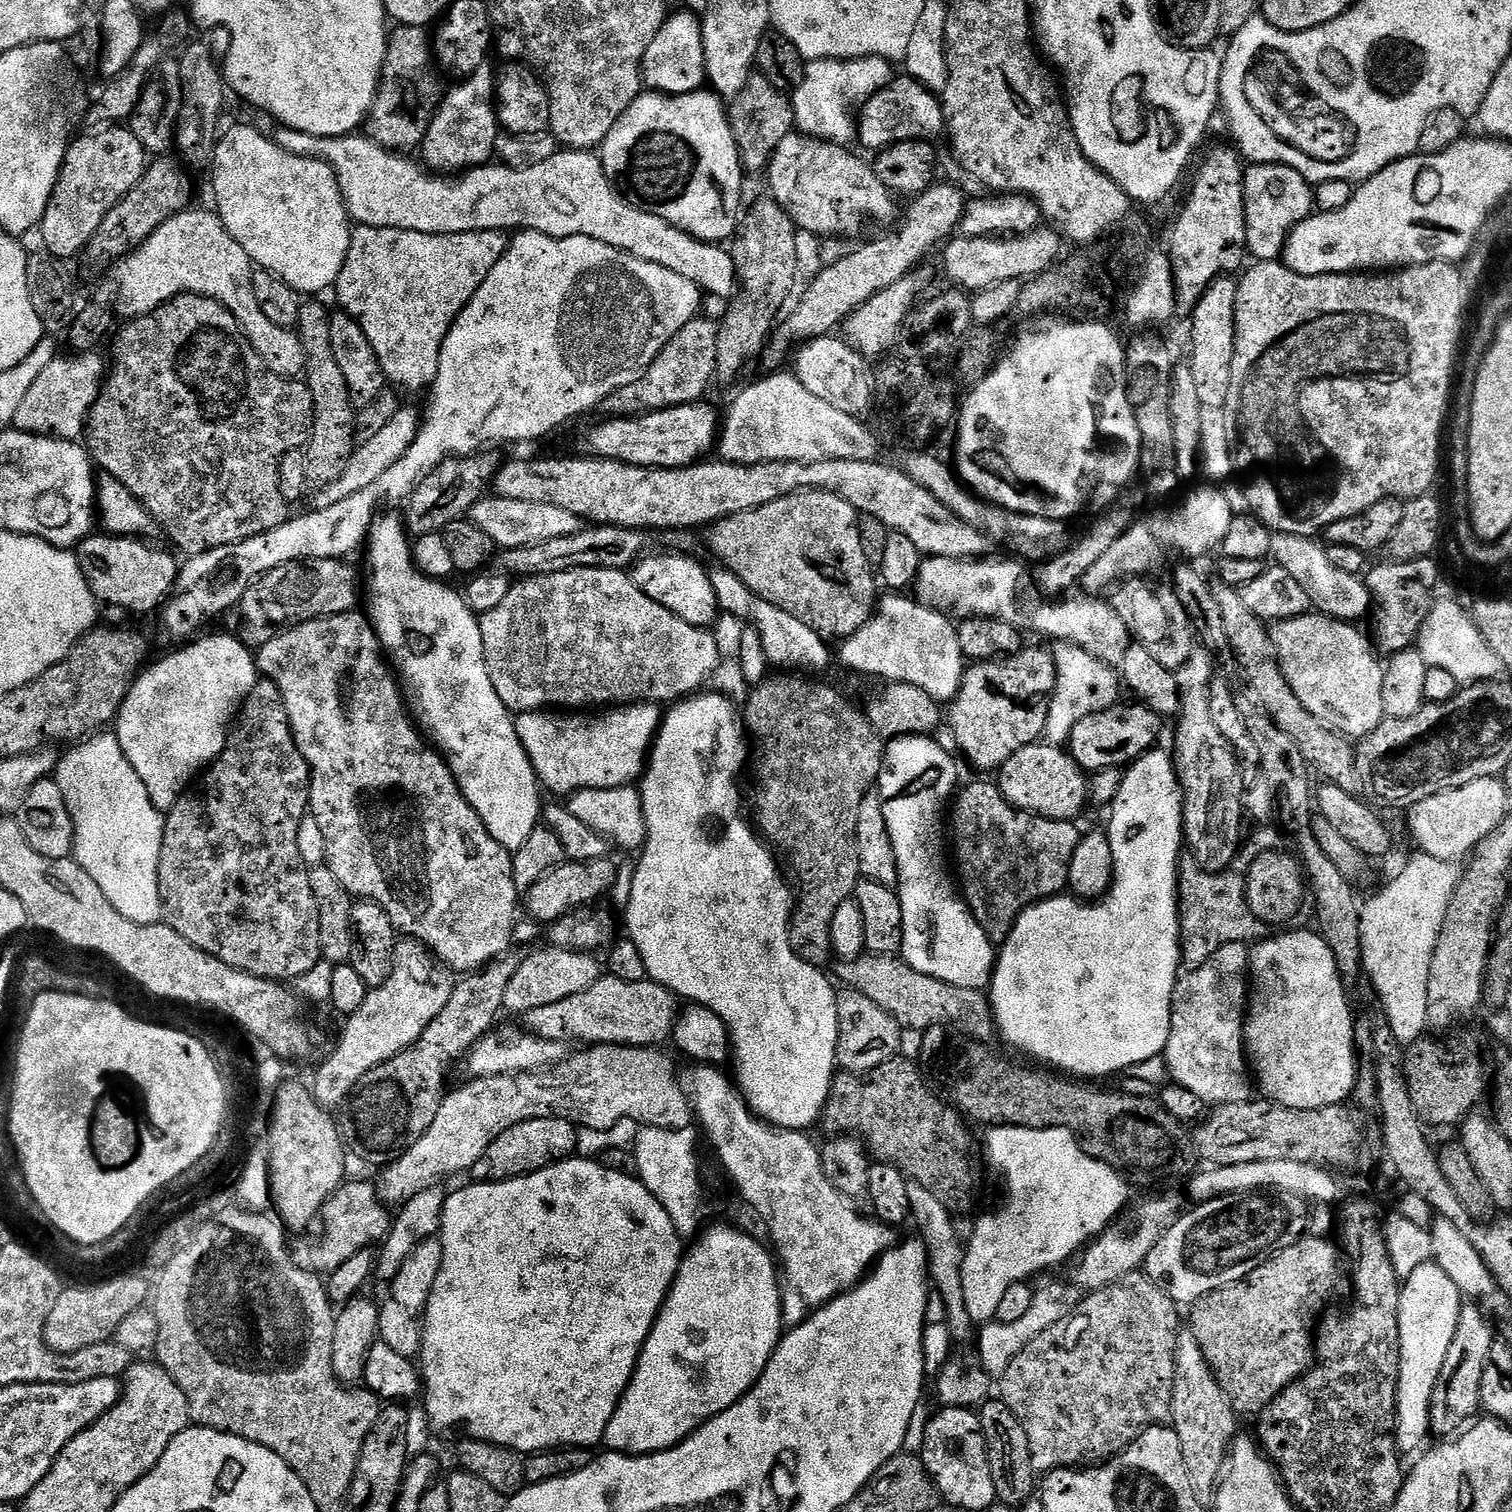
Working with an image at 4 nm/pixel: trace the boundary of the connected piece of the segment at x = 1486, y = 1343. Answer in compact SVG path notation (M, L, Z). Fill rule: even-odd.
M1468 1302L1465 1303L1460 1315L1458 1330L1454 1334L1454 1342L1450 1346L1450 1354L1442 1366L1442 1374L1434 1386L1432 1395L1430 1432L1433 1437L1455 1437L1477 1415L1475 1412L1481 1411L1482 1372L1486 1370L1486 1358L1490 1358L1490 1346L1494 1339L1492 1324L1484 1317L1483 1311L1485 1312L1483 1307Z

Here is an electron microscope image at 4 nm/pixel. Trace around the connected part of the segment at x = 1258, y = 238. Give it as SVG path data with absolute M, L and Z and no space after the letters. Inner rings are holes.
M1253 163L1244 173L1246 238L1249 257L1260 262L1276 262L1283 257L1288 236L1314 212L1314 188L1311 183L1284 164Z

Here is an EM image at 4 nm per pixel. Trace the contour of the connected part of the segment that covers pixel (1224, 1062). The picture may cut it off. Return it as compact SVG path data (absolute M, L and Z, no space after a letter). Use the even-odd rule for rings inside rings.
M1248 944L1222 946L1201 968L1185 971L1177 979L1172 995L1170 1038L1162 1060L1168 1063L1168 1072L1172 1075L1169 1077L1186 1086L1186 1090L1194 1090L1205 1105L1233 1104L1253 1095L1250 1061L1244 1047L1244 1021L1249 999Z

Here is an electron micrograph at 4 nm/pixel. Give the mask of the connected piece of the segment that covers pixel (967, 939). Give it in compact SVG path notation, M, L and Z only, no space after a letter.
M928 734L889 739L876 783L876 790L883 804L887 833L890 834L895 861L898 862L899 878L896 889L902 902L902 946L899 955L911 968L930 978L950 982L950 986L983 989L991 981L998 952L992 937L974 919L964 903L964 897L954 883L953 873L952 876L948 873L948 864L944 861L946 811L957 791L956 779L960 772L951 754L938 741L932 739L936 738Z

